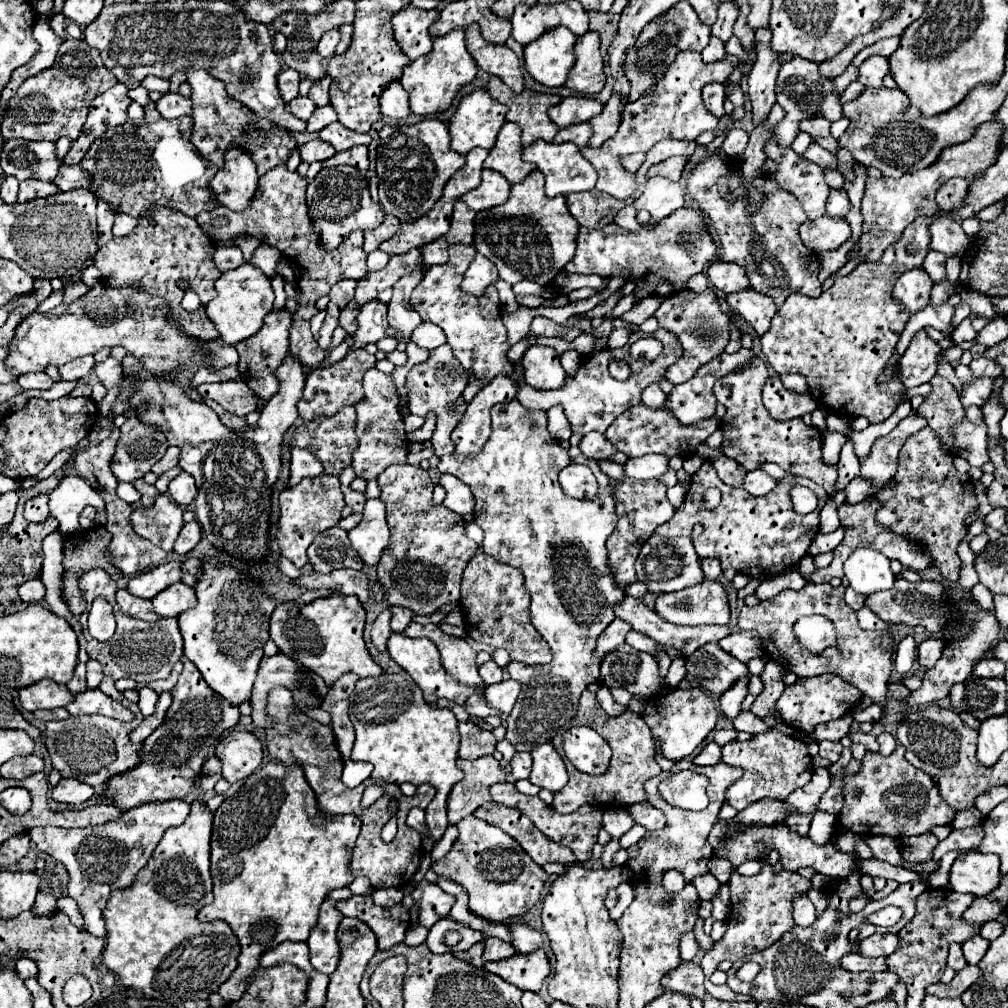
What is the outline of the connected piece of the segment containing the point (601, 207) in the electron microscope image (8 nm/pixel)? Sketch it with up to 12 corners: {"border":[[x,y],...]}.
{"border":[[644,166],[636,172],[638,190],[628,200],[588,190],[566,196],[580,226],[604,228],[646,184]]}

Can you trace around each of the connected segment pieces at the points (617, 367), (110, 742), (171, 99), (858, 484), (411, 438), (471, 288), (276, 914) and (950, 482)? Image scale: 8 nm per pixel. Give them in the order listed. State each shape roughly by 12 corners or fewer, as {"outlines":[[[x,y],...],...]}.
{"outlines":[[[610,362],[610,376],[626,380],[630,368],[626,362]],[[114,680],[100,690],[134,720],[70,716],[46,724],[52,766],[102,794],[140,762],[128,734],[142,722]],[[166,92],[156,102],[164,118],[192,114],[192,100]],[[852,480],[846,488],[846,502],[856,504],[878,490],[866,480]],[[434,414],[426,416],[426,424],[420,430],[408,432],[408,442],[430,440]],[[486,256],[470,264],[462,288],[480,296],[498,280],[496,266]],[[268,762],[214,812],[214,902],[240,940],[218,990],[306,942],[354,880],[362,820]],[[930,428],[904,442],[878,524],[956,582],[972,480]]]}

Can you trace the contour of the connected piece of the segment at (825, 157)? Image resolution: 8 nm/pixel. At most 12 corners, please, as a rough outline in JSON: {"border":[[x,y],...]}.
{"border":[[816,142],[802,154],[824,168],[836,168],[836,158]]}

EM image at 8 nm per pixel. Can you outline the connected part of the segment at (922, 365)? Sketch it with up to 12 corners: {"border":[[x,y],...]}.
{"border":[[920,330],[900,360],[906,388],[936,374],[940,346]]}

